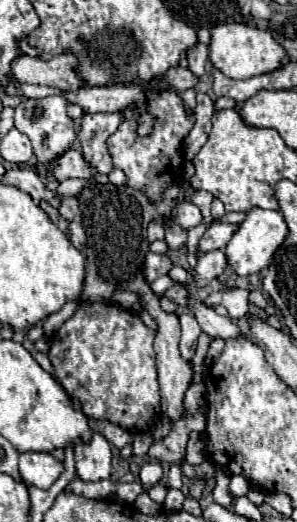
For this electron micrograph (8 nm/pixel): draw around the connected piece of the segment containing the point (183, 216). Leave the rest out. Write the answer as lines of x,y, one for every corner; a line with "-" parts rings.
182,200
182,202
178,202
174,206
172,220
176,224
180,224
184,230
190,230
190,228
194,228
194,226
198,226
202,222
202,214
200,214
200,208
196,204

